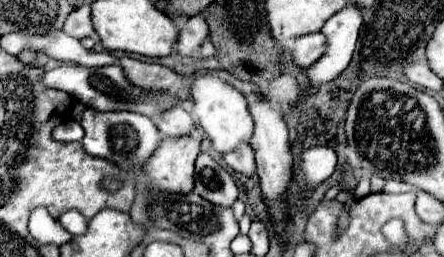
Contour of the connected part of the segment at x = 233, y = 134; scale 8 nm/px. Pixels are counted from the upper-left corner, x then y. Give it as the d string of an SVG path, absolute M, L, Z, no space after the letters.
M217 72L197 74L191 82L189 96L193 102L193 118L209 136L217 152L231 152L237 148L237 144L249 142L253 132L253 122L247 110L247 98L239 90L235 90L231 84L221 80Z

